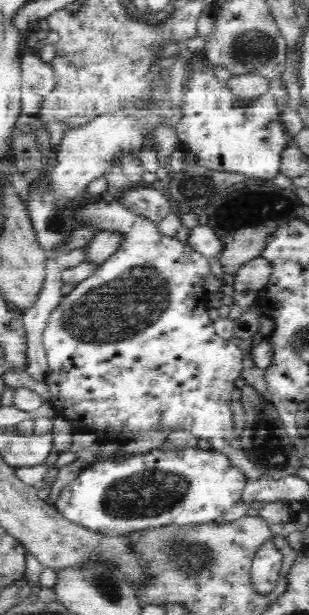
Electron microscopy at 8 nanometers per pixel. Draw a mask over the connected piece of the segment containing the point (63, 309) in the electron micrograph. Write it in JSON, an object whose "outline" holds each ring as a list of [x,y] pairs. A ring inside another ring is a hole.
{"outline":[[[85,191],[82,193],[75,202],[75,220],[78,220],[78,226],[93,226],[93,228],[97,228],[98,231],[110,231],[110,232],[119,232],[122,236],[122,242],[120,244],[120,253],[115,258],[106,259],[89,277],[86,277],[86,280],[79,282],[73,288],[73,290],[63,296],[60,304],[50,313],[50,316],[47,318],[46,328],[43,330],[43,347],[45,350],[45,355],[47,358],[47,363],[49,364],[49,374],[45,378],[45,383],[48,385],[50,389],[50,398],[48,401],[51,403],[52,409],[54,409],[57,416],[64,417],[64,419],[71,420],[76,425],[80,422],[80,425],[86,427],[86,429],[92,430],[97,436],[99,440],[109,440],[110,438],[114,438],[112,434],[118,434],[116,438],[126,438],[126,436],[130,436],[130,434],[140,434],[140,436],[146,436],[146,434],[156,434],[156,432],[162,432],[162,430],[166,430],[166,432],[174,432],[174,430],[188,430],[192,432],[194,436],[198,439],[203,439],[205,441],[210,442],[211,450],[218,450],[218,453],[222,453],[222,455],[226,455],[228,459],[230,459],[230,463],[240,469],[244,474],[244,477],[248,478],[248,481],[262,481],[262,478],[266,478],[267,474],[261,472],[258,469],[258,465],[255,464],[253,460],[245,453],[245,450],[242,449],[241,446],[241,438],[236,438],[236,430],[234,429],[233,424],[233,413],[231,408],[232,391],[237,388],[234,385],[236,379],[241,376],[241,372],[243,369],[243,354],[240,348],[238,348],[232,341],[222,339],[216,332],[214,331],[214,321],[212,321],[208,317],[208,313],[206,311],[209,309],[207,305],[207,294],[208,292],[204,290],[204,280],[206,280],[206,276],[211,273],[210,271],[210,262],[208,258],[204,255],[194,251],[194,249],[190,248],[187,244],[184,244],[182,241],[175,239],[171,236],[162,235],[162,232],[158,231],[158,225],[150,220],[147,220],[144,217],[140,217],[140,215],[136,215],[132,213],[128,208],[125,208],[122,204],[119,204],[119,201],[116,199],[112,199],[112,195],[108,195],[108,193],[104,192],[97,197],[90,197]]]}

